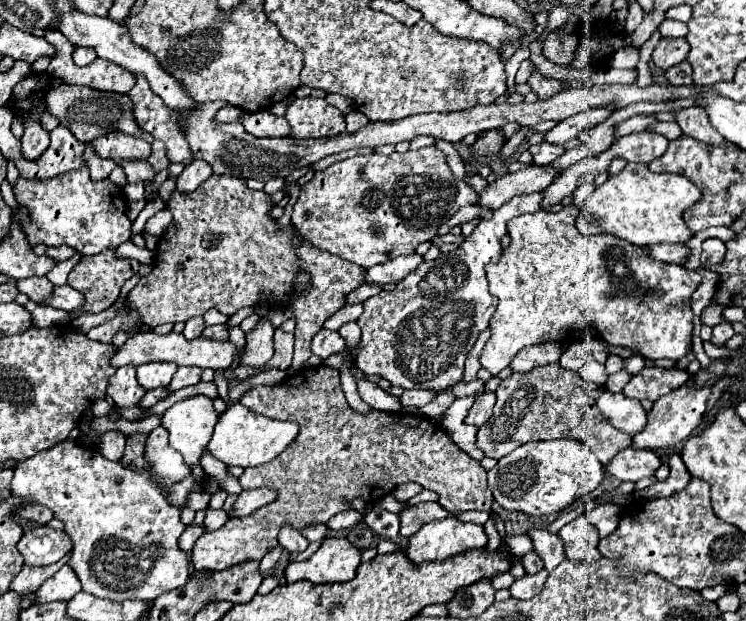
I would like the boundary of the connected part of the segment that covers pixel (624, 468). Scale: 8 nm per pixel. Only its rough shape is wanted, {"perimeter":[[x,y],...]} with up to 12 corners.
{"perimeter":[[628,447],[606,473],[620,481],[652,477],[662,461],[654,451]]}

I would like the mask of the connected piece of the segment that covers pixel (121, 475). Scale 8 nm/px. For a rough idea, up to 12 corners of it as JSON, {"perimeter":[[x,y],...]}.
{"perimeter":[[168,432],[150,472],[78,441],[20,461],[84,593],[154,601],[188,581],[162,487],[192,474]]}

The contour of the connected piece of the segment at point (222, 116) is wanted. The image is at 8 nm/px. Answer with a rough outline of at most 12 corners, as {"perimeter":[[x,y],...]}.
{"perimeter":[[224,105],[216,113],[218,123],[238,121],[240,109],[234,105]]}

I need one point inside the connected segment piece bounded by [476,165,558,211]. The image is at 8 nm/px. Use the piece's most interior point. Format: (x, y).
(532, 179)

